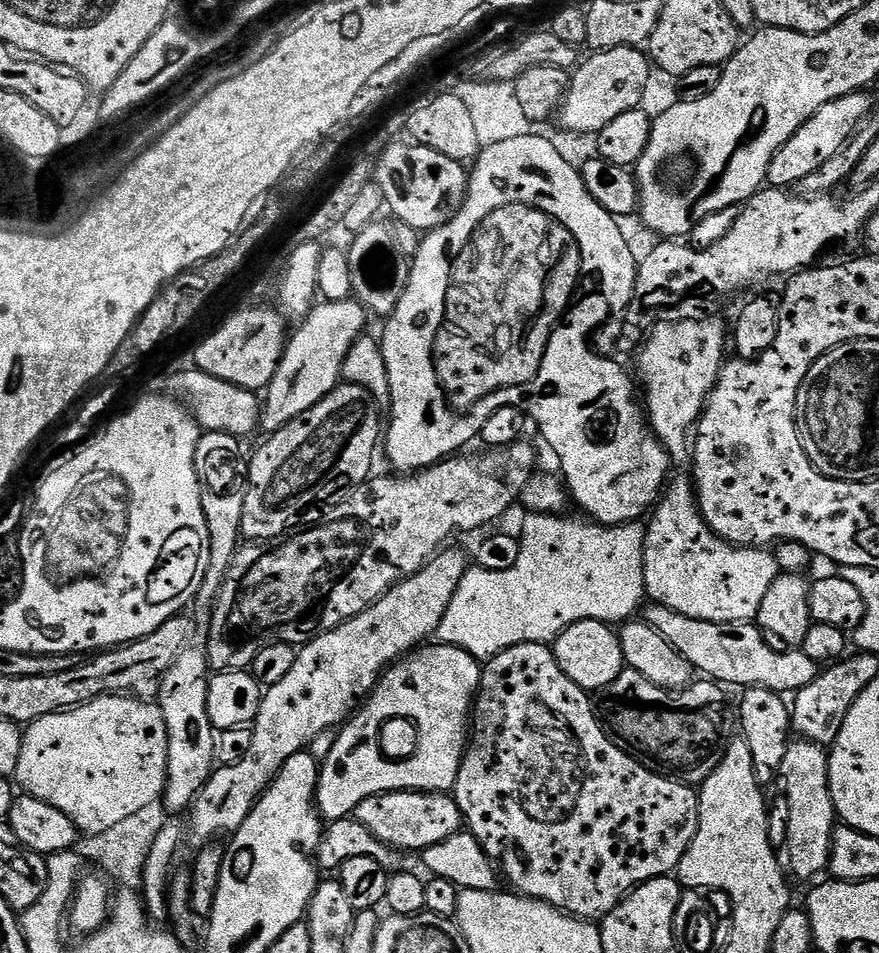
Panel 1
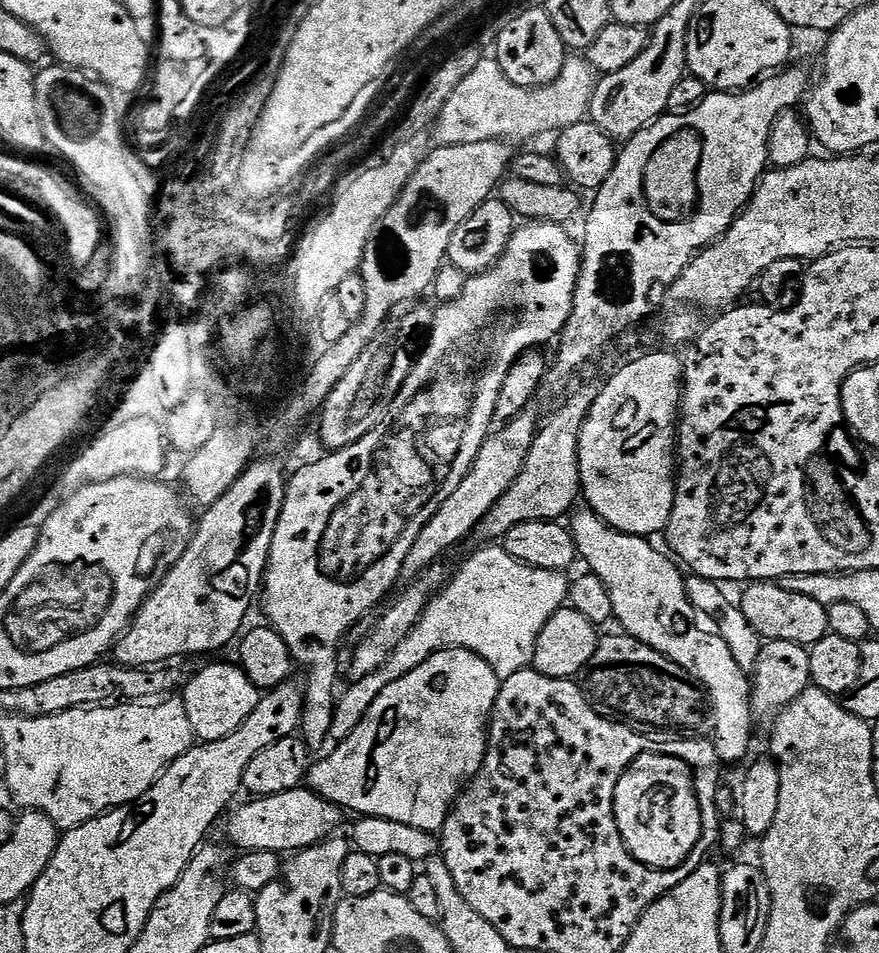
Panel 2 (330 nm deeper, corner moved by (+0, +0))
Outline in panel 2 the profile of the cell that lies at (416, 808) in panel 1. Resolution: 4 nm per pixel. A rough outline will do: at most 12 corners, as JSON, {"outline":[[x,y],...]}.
{"outline":[[307,786],[237,803],[236,850],[301,852],[345,816]]}

